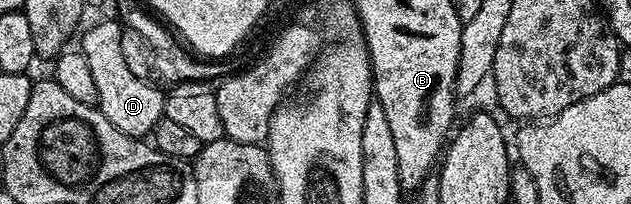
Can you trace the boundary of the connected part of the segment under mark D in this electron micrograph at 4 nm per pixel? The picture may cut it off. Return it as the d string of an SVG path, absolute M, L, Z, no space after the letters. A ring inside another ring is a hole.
M99 22L92 30L83 34L81 52L87 58L97 84L99 101L97 108L121 132L130 138L146 139L164 117L164 91L154 90L147 82L142 82L131 71L127 58L123 55L123 30L115 22Z

